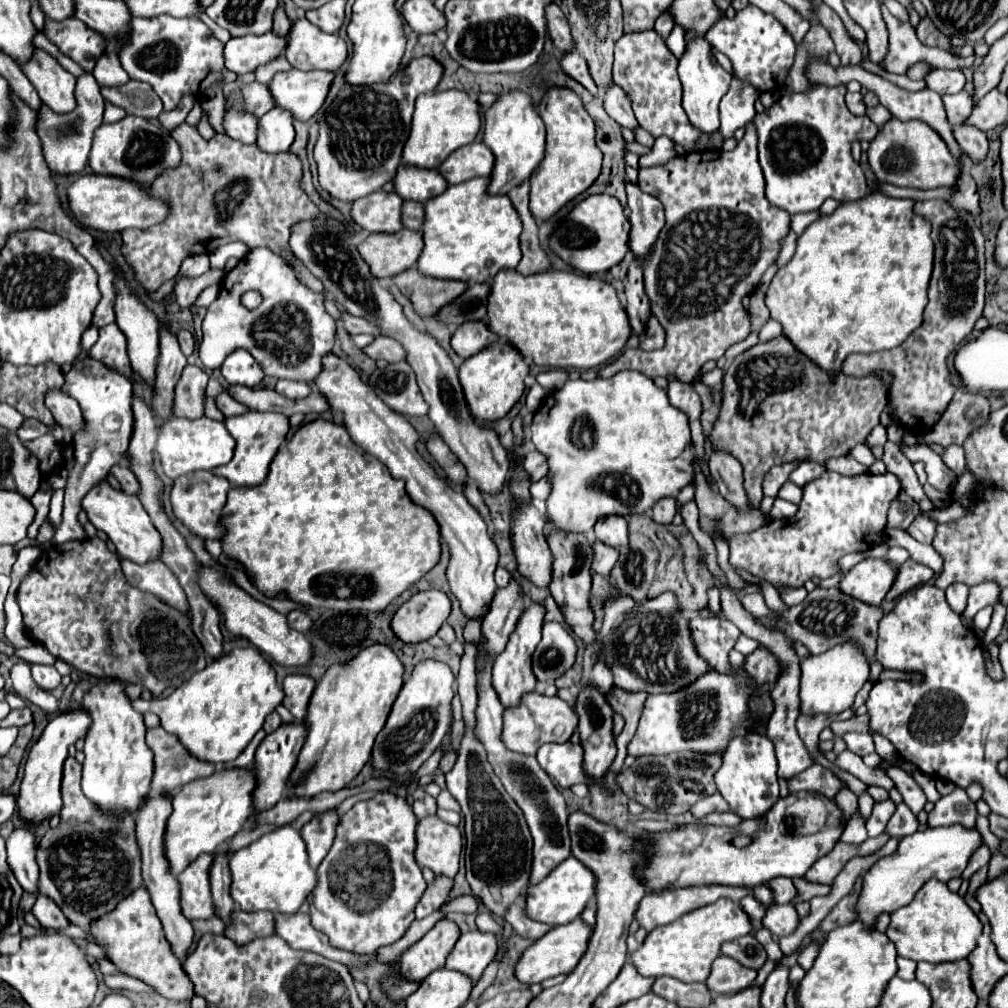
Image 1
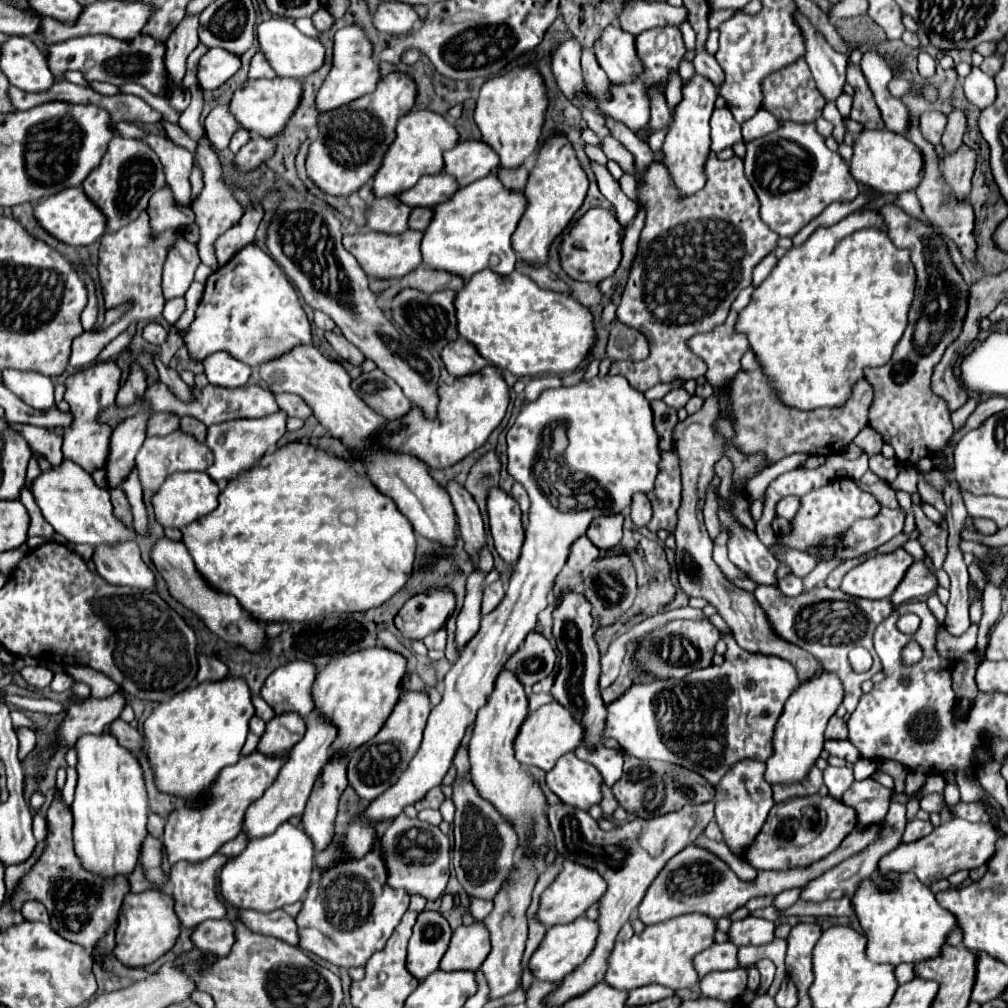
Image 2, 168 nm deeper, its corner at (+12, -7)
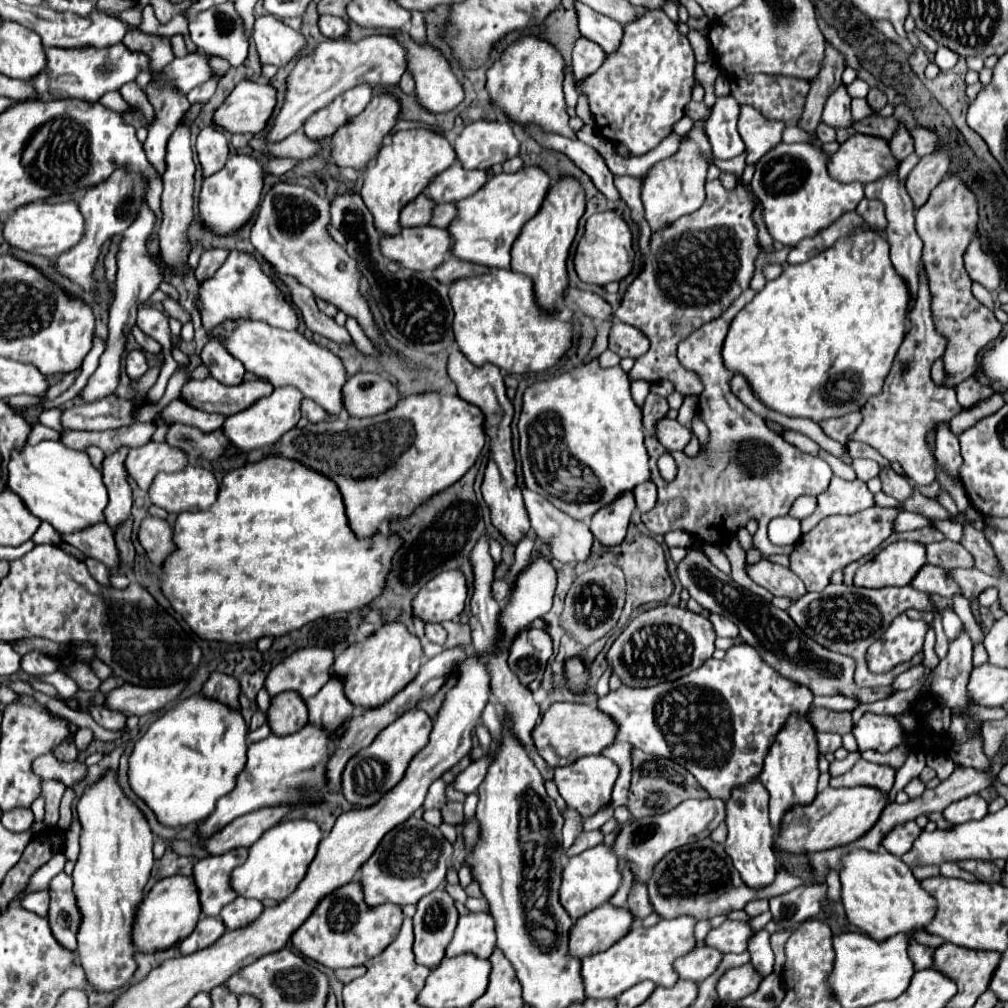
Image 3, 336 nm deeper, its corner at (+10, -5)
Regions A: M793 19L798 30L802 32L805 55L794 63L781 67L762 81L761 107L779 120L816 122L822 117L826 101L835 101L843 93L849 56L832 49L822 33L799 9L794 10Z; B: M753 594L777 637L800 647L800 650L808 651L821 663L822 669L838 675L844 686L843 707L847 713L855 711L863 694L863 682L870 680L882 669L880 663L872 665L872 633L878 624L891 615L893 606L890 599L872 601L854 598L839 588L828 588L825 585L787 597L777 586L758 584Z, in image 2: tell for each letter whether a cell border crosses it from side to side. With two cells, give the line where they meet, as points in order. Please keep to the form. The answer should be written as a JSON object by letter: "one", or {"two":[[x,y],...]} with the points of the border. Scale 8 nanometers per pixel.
{"A":{"two":[[804,57],[804,61],[809,68],[817,89],[826,100]]},"B":{"two":[[870,653],[857,645],[849,652],[848,661],[856,672],[869,669],[871,664]]}}

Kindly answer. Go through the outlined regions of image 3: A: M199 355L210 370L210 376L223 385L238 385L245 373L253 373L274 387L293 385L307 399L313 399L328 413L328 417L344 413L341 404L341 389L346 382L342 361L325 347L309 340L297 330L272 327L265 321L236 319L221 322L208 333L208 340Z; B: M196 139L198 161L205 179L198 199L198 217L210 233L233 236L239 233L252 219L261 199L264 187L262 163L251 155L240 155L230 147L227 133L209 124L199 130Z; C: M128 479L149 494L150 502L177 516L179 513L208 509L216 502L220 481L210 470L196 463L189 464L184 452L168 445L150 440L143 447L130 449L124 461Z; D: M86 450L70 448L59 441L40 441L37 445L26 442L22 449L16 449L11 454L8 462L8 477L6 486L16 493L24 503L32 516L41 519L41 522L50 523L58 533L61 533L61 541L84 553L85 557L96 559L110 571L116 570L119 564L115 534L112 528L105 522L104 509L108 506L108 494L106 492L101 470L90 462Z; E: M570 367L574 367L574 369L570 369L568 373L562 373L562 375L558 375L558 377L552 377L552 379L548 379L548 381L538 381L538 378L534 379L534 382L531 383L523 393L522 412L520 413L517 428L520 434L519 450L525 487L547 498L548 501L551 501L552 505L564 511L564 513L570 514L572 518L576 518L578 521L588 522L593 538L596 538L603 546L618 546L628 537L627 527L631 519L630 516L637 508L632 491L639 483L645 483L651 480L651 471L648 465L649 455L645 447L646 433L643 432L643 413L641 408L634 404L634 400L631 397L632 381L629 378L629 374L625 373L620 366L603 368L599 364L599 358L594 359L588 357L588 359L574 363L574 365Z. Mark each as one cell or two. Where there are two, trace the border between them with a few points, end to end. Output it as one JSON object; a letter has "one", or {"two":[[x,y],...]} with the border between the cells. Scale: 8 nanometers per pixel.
{"A":{"two":[[208,339],[214,339],[218,342],[241,363],[246,371]]},"B":{"two":[[233,152],[228,156],[226,163],[219,171],[204,177]]},"C":{"two":[[189,464],[174,472],[159,472],[151,481],[147,492]]},"D":{"two":[[104,522],[99,521],[77,531],[61,534]]},"E":{"two":[[631,491],[625,489],[620,492],[587,521]]}}

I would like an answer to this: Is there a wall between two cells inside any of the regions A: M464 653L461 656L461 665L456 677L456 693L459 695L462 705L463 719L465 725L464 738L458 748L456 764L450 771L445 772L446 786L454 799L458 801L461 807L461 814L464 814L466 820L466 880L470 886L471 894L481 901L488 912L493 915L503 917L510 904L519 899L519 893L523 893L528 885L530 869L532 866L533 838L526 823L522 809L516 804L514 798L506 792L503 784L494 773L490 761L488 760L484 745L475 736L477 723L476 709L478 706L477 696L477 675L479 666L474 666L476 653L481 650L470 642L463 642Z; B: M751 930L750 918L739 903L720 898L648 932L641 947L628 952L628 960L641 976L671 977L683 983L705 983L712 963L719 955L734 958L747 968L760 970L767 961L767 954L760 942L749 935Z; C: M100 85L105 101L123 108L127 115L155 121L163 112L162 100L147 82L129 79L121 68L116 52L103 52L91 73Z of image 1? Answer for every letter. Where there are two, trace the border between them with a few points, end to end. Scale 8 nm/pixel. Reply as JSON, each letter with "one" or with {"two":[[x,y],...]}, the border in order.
{"A":"one","B":{"two":[[748,935],[741,935],[736,939],[724,941],[719,948],[721,954]]},"C":{"two":[[129,81],[118,85],[100,87]]}}

